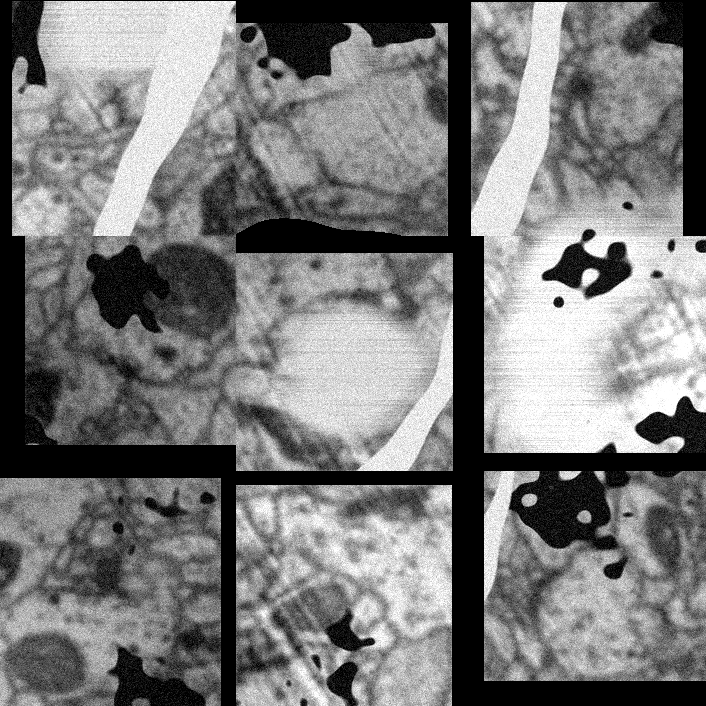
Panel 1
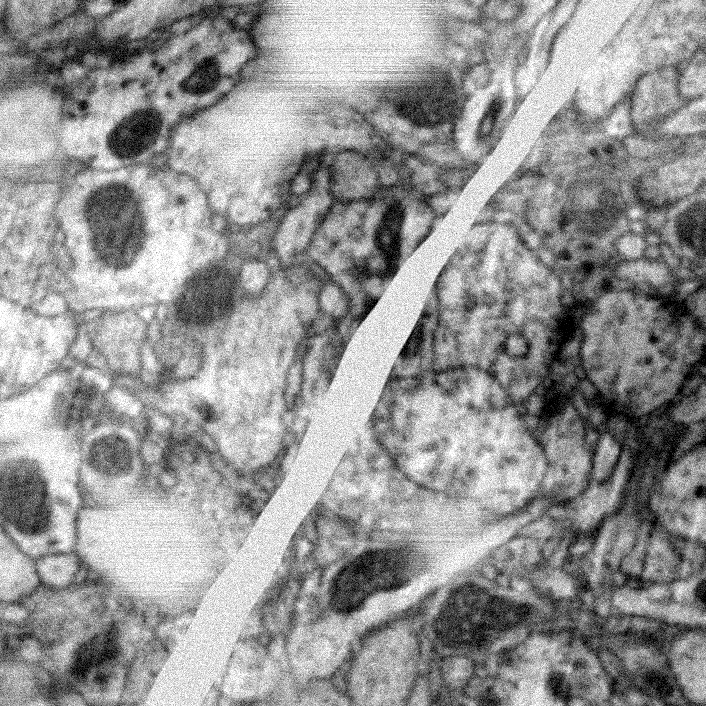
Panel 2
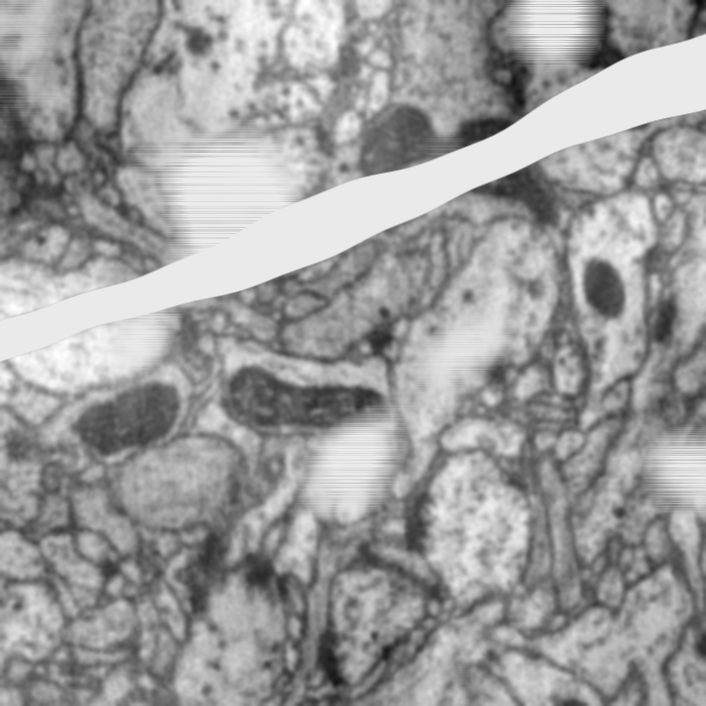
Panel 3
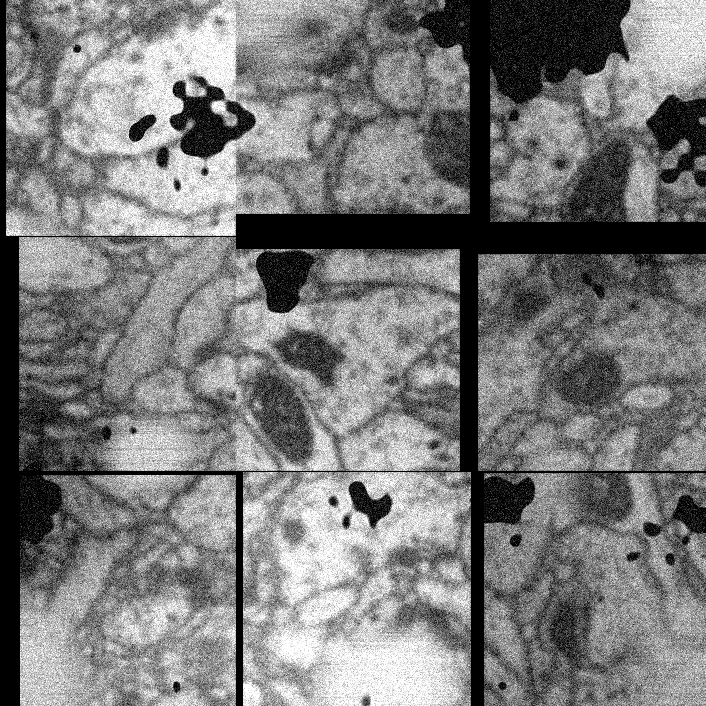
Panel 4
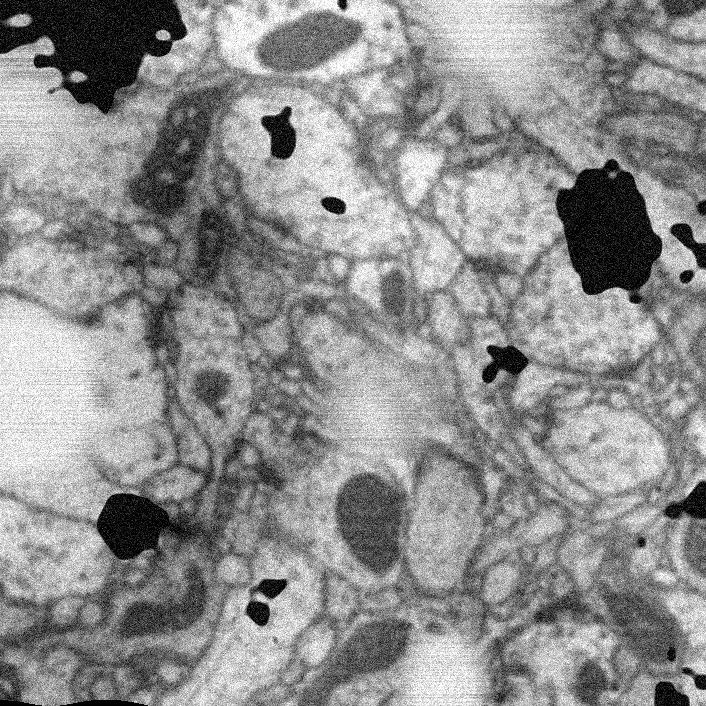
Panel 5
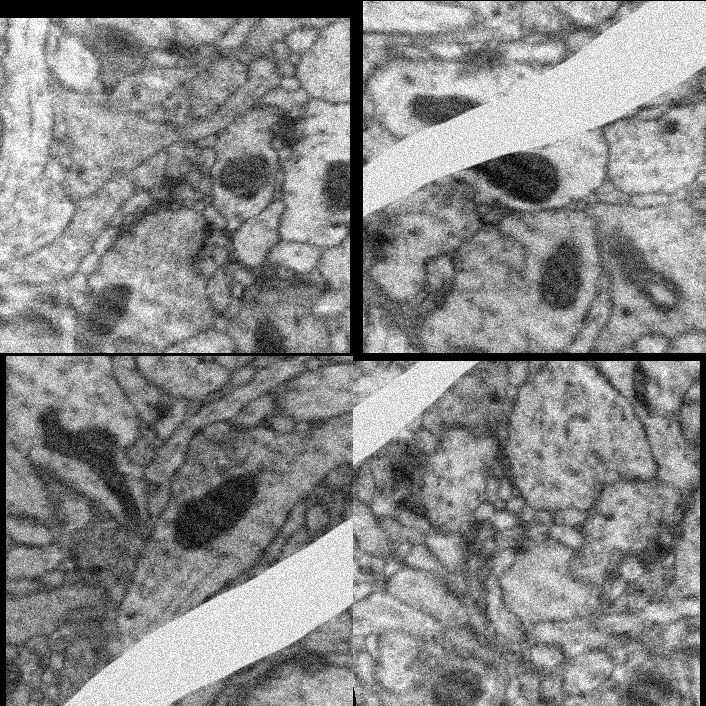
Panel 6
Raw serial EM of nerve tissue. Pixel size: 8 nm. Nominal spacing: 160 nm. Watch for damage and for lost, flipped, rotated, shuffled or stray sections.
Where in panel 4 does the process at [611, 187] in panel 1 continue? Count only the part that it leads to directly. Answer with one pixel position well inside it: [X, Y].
[12, 116]

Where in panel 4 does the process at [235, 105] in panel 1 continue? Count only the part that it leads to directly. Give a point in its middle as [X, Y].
[628, 334]

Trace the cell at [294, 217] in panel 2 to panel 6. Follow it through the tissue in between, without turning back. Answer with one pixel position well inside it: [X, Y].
[25, 212]

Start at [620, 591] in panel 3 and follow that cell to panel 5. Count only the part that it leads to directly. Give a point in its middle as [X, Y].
[683, 89]

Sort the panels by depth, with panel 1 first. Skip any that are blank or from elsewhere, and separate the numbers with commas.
1, 4, 3, 5, 6, 2

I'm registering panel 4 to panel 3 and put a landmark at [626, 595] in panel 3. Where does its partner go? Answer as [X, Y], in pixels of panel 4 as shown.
[405, 357]

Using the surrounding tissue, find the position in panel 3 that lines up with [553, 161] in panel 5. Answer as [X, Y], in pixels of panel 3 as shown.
[522, 548]

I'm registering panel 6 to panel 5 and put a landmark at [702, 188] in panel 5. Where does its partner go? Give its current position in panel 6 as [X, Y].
[82, 640]

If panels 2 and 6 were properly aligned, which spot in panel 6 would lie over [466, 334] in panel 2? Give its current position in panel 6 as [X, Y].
[608, 430]

